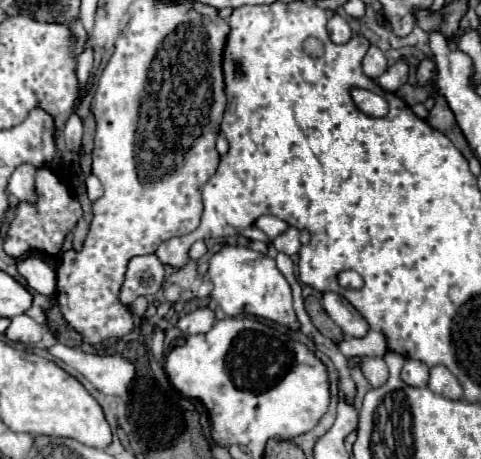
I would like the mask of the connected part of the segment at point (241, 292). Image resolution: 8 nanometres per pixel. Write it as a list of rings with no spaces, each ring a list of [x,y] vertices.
[[[224,247],[210,259],[208,279],[212,281],[212,299],[222,307],[226,315],[256,315],[274,323],[288,327],[290,331],[300,331],[300,321],[292,307],[290,285],[278,271],[276,261],[264,253],[246,247]]]

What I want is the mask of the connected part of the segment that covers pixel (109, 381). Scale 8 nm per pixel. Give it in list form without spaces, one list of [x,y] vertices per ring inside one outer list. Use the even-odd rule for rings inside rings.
[[[56,343],[54,347],[50,347],[48,353],[64,361],[72,369],[80,371],[104,395],[126,393],[134,377],[134,365],[120,355],[112,355],[112,353],[92,355],[74,347],[66,347],[62,343]]]

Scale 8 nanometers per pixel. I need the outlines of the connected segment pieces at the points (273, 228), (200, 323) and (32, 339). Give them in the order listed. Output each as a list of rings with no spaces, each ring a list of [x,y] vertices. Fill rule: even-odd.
[[[274,215],[258,217],[254,225],[256,225],[258,229],[262,229],[270,239],[276,239],[278,235],[282,235],[282,233],[288,229],[288,223],[286,223],[286,221],[280,221],[280,219],[274,217]]]
[[[202,307],[188,315],[182,315],[176,327],[186,335],[194,335],[194,333],[208,333],[208,329],[212,329],[214,323],[216,323],[216,313],[210,307]]]
[[[18,315],[18,317],[10,319],[10,327],[6,329],[4,335],[6,335],[6,339],[10,339],[14,343],[32,345],[42,339],[42,327],[28,315]]]

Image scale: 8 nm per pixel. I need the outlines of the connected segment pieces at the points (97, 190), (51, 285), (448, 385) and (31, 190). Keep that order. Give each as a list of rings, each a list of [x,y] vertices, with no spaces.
[[[90,175],[86,179],[86,191],[88,191],[88,199],[90,201],[96,201],[96,199],[102,197],[102,185],[100,185],[100,181],[98,181],[96,175]]]
[[[24,257],[24,259],[18,259],[16,267],[18,267],[20,275],[26,279],[30,289],[34,289],[36,293],[46,295],[46,297],[54,295],[54,291],[56,291],[56,271],[48,263],[34,259],[34,257]]]
[[[436,365],[430,369],[428,389],[432,389],[434,393],[440,393],[442,397],[448,397],[448,399],[462,399],[464,397],[464,391],[462,391],[462,385],[458,383],[458,379],[442,365]]]
[[[24,163],[12,173],[8,181],[8,191],[16,195],[20,201],[36,201],[34,179],[36,179],[36,167]]]

